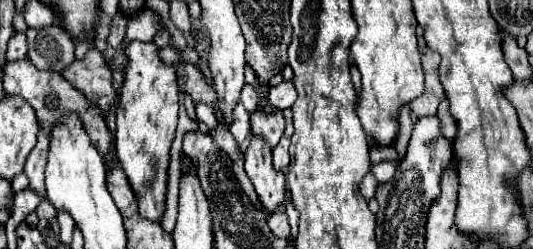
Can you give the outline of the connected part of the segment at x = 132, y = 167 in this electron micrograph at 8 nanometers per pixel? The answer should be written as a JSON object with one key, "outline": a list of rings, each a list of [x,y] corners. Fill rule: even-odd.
{"outline":[[[128,42],[124,54],[128,64],[116,110],[116,154],[138,196],[140,214],[148,220],[162,220],[170,146],[180,110],[178,74],[174,74],[172,64],[162,62],[160,48],[154,42]]]}

